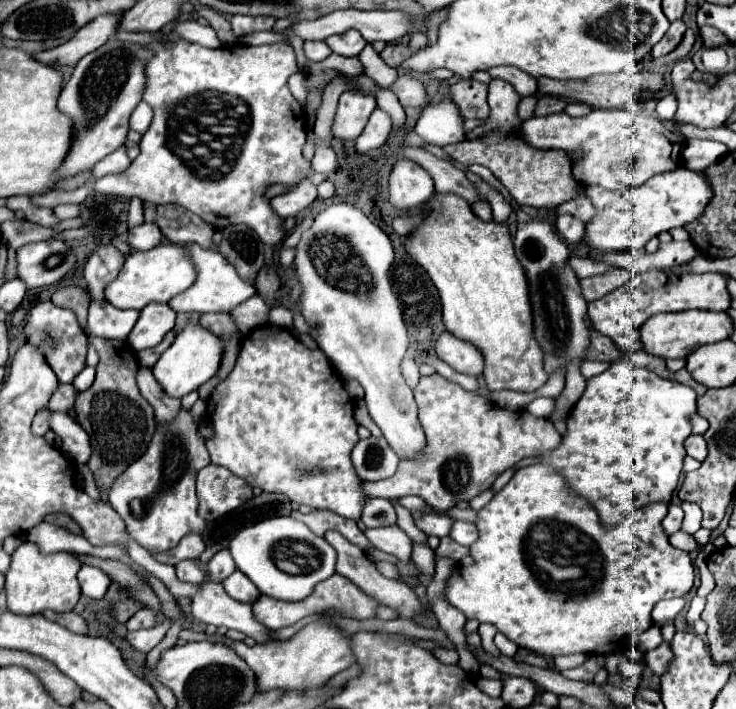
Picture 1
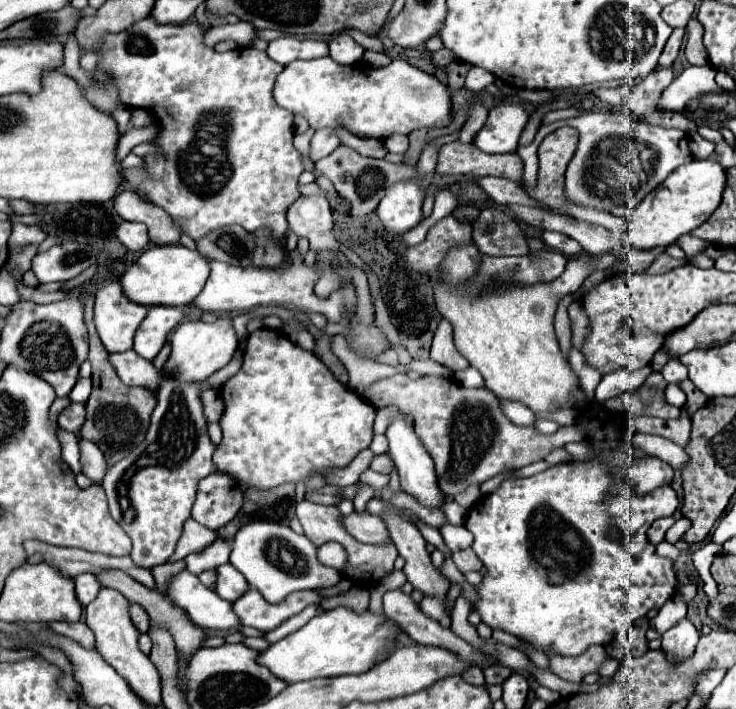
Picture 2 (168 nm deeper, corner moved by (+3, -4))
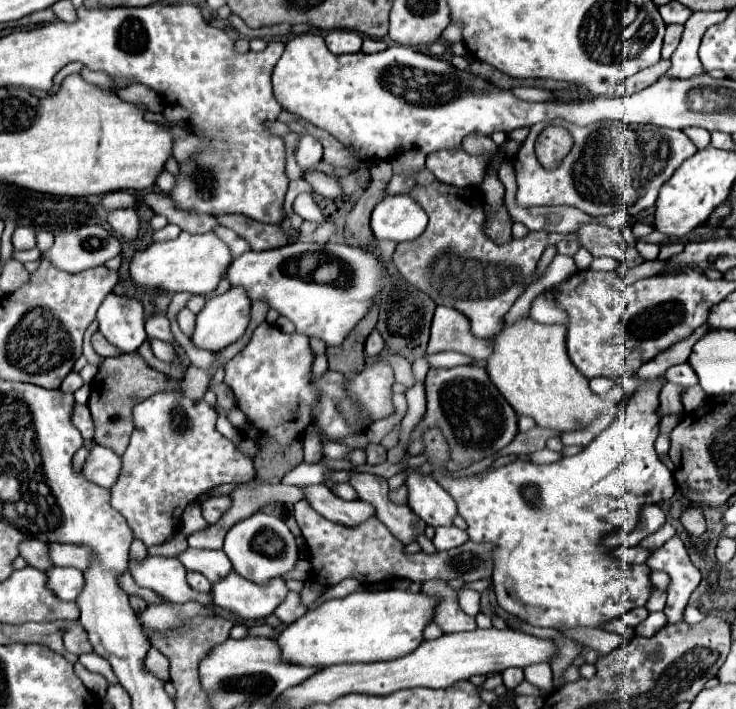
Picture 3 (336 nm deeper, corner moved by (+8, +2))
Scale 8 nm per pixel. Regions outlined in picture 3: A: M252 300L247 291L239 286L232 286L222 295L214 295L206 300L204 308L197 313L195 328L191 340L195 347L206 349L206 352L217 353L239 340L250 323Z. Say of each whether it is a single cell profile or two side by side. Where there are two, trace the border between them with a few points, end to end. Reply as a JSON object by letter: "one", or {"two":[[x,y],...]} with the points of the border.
{"A":"one"}

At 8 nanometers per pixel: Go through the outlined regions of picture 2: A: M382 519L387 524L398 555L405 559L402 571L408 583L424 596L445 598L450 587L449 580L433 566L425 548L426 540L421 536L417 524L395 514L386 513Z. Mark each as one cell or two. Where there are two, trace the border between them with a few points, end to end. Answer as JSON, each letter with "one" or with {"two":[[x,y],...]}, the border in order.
{"A":"one"}

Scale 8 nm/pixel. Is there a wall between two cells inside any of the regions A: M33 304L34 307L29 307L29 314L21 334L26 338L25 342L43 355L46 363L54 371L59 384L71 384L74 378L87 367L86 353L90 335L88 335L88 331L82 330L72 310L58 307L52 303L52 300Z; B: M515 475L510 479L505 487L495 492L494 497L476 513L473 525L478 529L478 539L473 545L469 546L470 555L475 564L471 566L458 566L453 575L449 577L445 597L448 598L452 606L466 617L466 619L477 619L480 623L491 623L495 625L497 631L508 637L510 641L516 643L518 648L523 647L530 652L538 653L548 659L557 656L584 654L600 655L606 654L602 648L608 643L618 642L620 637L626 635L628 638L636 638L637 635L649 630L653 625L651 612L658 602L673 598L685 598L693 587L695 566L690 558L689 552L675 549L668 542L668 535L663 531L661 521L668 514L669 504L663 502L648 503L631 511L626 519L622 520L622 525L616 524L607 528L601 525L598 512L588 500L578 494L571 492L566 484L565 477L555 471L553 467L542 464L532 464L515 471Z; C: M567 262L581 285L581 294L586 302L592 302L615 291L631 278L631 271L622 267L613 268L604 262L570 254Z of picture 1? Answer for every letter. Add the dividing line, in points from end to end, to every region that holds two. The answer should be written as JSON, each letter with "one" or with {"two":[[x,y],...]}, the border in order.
{"A":"one","B":"one","C":{"two":[[612,268],[608,268],[599,274],[591,274],[579,278]]}}

